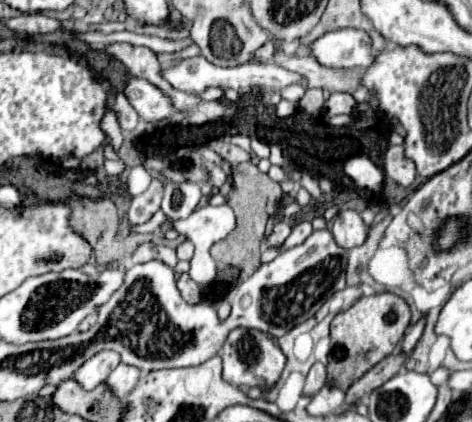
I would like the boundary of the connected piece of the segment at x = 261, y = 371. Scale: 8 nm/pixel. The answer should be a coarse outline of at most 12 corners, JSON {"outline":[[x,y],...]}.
{"outline":[[234,328],[224,380],[270,390],[286,356],[268,334]]}

